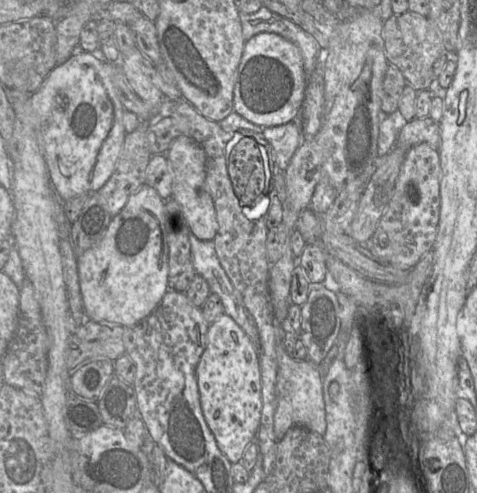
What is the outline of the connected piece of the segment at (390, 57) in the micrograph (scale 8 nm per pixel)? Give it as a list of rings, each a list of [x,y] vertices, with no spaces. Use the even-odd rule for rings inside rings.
[[[409,10],[402,14],[393,14],[383,22],[382,37],[387,61],[402,72],[408,84],[416,91],[434,87],[436,77],[433,65],[446,51],[440,31],[428,16],[414,14]]]

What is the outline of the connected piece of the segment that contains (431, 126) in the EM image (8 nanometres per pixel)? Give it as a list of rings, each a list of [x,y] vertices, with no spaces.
[[[430,116],[409,121],[399,131],[395,146],[407,152],[419,143],[427,143],[437,151],[440,147],[440,123],[434,121]]]

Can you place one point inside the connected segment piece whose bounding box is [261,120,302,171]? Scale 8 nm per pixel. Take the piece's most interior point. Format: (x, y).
(285, 139)

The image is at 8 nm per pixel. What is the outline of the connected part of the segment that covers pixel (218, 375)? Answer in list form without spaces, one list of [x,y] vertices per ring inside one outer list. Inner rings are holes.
[[[224,313],[210,324],[206,347],[196,368],[200,403],[204,419],[213,433],[219,450],[231,463],[240,462],[246,448],[256,440],[262,411],[262,386],[258,348],[245,331]]]

